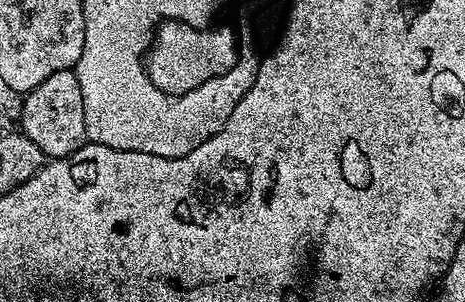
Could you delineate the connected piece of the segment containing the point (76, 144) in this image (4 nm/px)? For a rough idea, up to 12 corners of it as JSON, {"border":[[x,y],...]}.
{"border":[[73,69],[22,98],[20,132],[48,159],[84,144]]}

